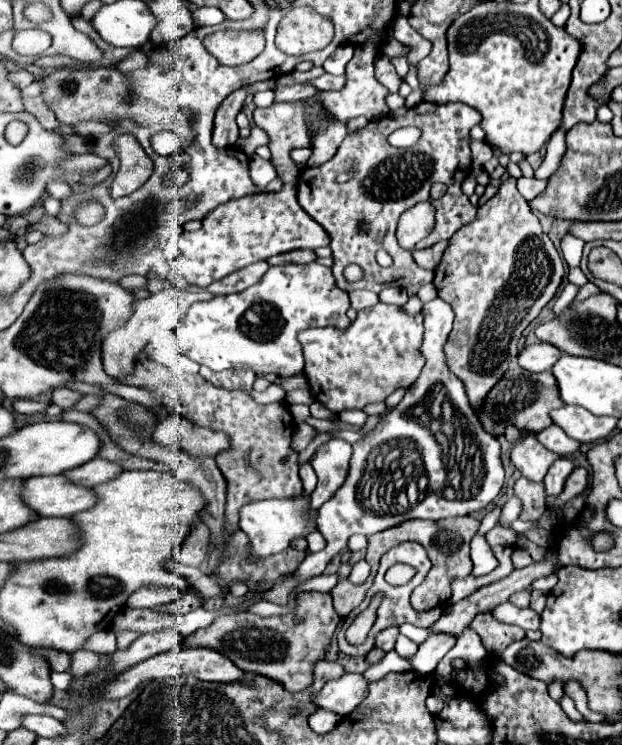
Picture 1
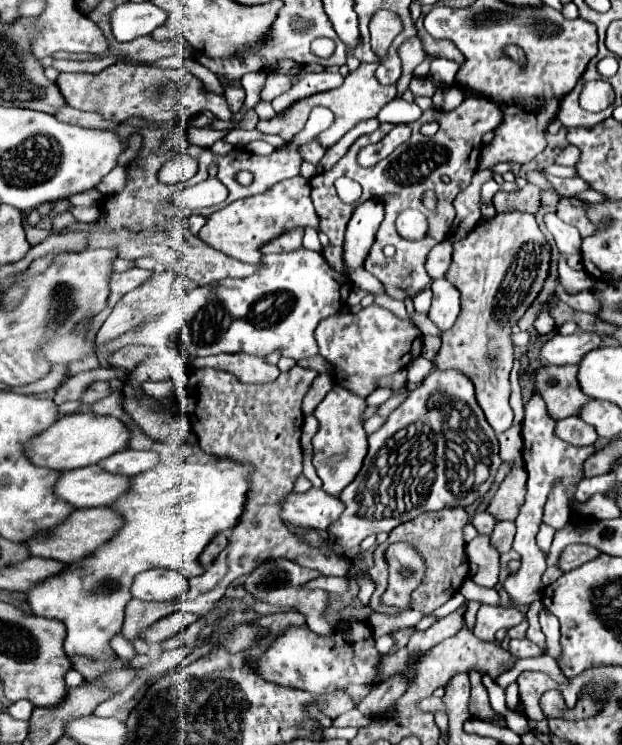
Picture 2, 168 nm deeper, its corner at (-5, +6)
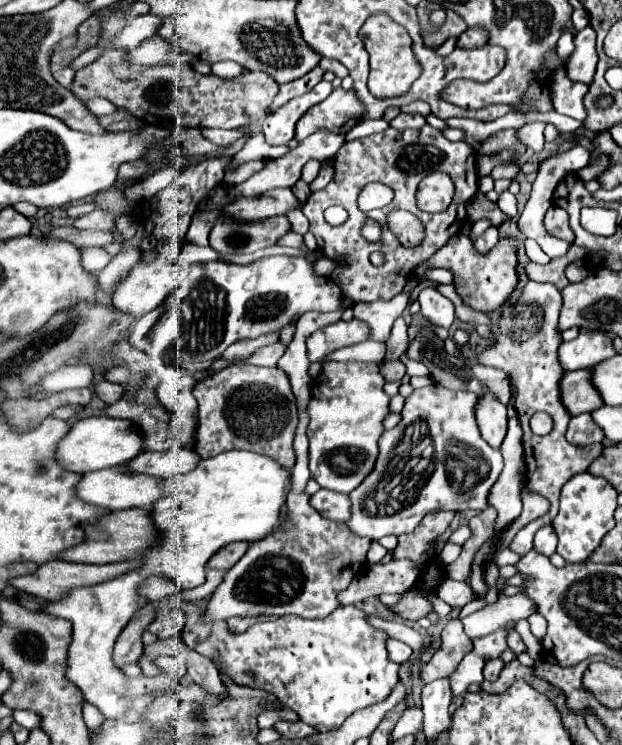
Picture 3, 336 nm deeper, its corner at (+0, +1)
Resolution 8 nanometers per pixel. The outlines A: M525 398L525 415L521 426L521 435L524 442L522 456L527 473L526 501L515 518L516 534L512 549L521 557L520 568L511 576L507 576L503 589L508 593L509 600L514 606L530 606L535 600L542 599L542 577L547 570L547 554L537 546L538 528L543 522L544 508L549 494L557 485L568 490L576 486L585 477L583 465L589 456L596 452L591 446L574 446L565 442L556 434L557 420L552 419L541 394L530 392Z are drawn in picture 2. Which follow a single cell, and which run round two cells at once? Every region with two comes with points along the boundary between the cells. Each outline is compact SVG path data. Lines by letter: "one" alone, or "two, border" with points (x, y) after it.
A: one

